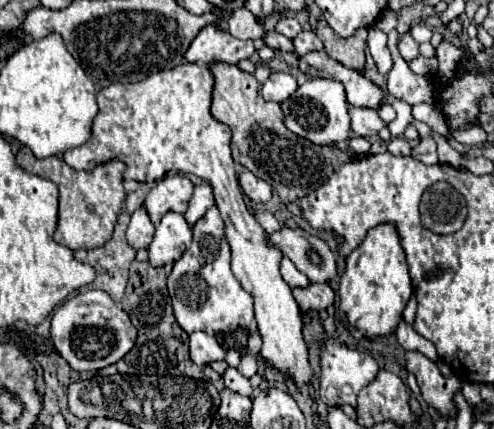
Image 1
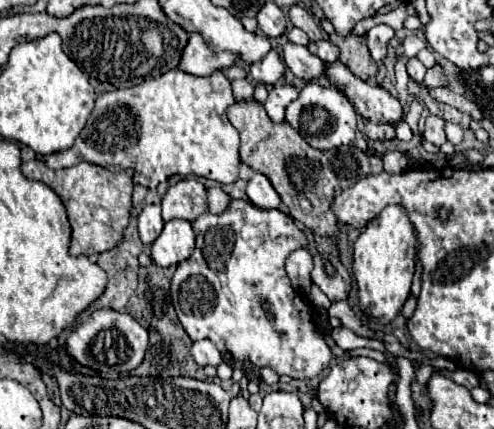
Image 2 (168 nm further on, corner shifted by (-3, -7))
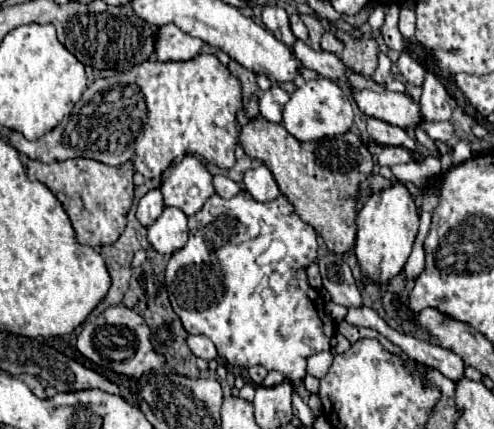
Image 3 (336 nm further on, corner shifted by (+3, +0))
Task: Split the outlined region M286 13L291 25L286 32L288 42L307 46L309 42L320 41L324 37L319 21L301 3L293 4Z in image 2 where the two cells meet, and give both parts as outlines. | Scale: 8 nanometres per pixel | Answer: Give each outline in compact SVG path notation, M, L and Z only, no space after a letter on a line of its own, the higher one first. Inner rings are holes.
M301 3L293 4L286 13L289 25L302 29L309 37L310 42L320 41L324 37L319 21L316 21Z
M295 26L289 27L289 29L287 29L286 35L287 39L289 39L288 42L296 43L296 45L307 46L307 44L310 42L307 34L302 31L302 29L298 29L298 27Z

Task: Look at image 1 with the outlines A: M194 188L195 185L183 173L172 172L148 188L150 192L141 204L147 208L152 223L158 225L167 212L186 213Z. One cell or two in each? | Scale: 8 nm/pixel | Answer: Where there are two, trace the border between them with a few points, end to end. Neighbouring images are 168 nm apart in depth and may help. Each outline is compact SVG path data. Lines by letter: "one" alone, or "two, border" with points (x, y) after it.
A: one

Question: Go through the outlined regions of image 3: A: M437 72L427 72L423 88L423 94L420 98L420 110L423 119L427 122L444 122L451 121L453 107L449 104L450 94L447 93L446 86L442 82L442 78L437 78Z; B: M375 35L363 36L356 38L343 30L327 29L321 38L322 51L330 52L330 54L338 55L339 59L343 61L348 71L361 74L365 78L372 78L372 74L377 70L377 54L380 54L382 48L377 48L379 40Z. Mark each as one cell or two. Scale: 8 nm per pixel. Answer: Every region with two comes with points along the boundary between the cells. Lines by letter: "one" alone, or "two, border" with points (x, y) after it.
A: one
B: two, border (335, 30), (336, 37), (343, 44), (338, 55)

